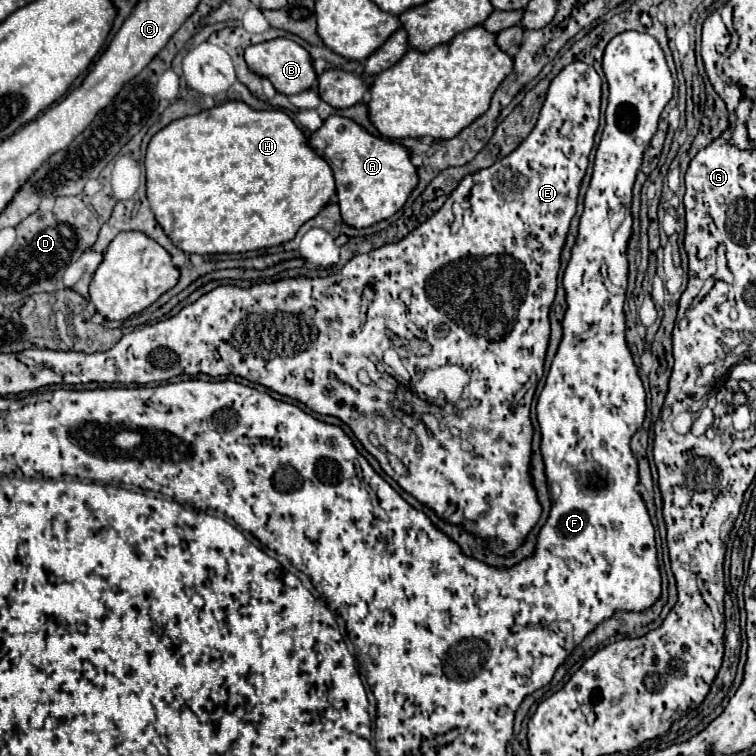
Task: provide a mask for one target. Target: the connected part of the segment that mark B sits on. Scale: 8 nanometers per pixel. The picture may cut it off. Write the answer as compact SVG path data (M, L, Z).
M278 37L278 39L272 39L272 41L250 45L244 53L244 59L254 73L268 77L272 81L272 85L276 87L276 91L284 93L284 95L302 93L302 91L310 89L318 79L310 53L302 45L298 45L296 41L292 41L288 37Z

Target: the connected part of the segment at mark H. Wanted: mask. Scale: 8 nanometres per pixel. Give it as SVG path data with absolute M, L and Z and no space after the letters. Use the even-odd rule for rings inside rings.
M228 101L224 105L212 107L208 111L202 111L192 117L182 117L166 125L162 131L158 131L152 141L148 143L146 151L146 191L148 191L148 201L152 203L152 211L156 215L156 221L162 225L164 233L180 247L184 253L246 253L254 249L264 249L272 245L286 243L294 239L298 229L312 217L316 217L336 195L336 183L330 165L310 147L308 137L304 131L282 111L282 109L266 109L266 111L256 111L248 107L244 101Z

